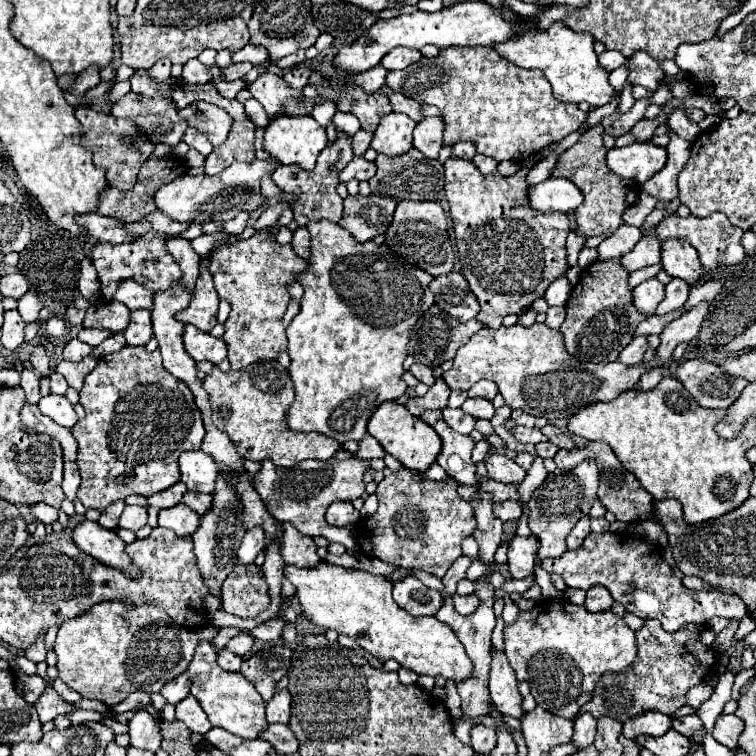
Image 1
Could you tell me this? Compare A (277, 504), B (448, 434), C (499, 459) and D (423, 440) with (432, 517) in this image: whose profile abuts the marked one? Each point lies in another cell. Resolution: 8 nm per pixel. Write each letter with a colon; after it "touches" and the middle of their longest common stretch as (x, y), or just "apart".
A: touches (356, 538)
B: touches (453, 478)
C: apart
D: touches (411, 470)

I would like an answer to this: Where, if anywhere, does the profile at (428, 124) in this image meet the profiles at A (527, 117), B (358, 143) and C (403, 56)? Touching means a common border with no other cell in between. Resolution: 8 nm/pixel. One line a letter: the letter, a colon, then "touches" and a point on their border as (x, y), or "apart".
A: touches (442, 131)
B: apart
C: apart

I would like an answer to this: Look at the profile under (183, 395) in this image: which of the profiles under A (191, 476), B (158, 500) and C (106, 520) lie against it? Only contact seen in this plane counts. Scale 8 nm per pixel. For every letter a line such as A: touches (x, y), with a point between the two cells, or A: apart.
A: touches (178, 460)
B: touches (163, 489)
C: touches (112, 503)

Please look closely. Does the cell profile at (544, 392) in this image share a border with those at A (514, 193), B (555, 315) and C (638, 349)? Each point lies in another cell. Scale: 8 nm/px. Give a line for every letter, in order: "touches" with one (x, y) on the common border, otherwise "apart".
A: touches (491, 328)
B: touches (550, 327)
C: touches (628, 365)

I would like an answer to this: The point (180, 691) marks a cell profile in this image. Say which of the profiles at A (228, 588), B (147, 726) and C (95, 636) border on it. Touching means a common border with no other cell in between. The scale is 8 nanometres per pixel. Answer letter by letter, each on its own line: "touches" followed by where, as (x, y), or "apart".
A: apart
B: apart
C: touches (171, 680)

